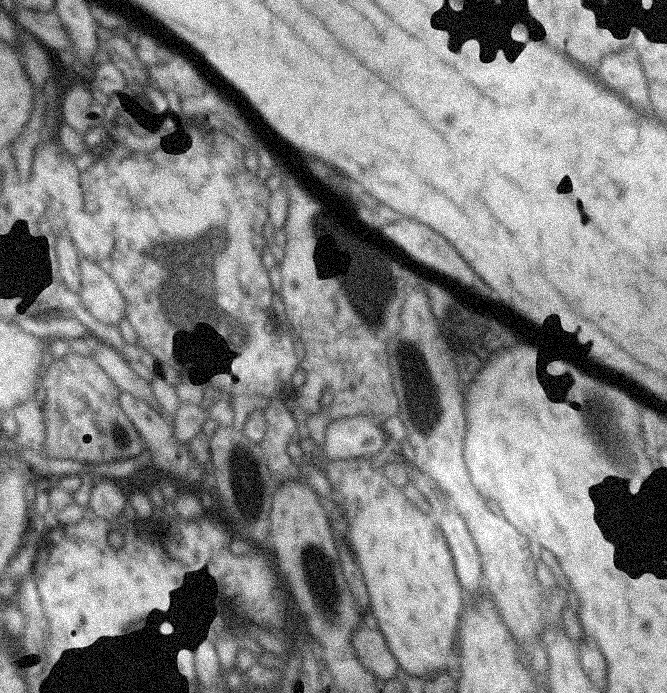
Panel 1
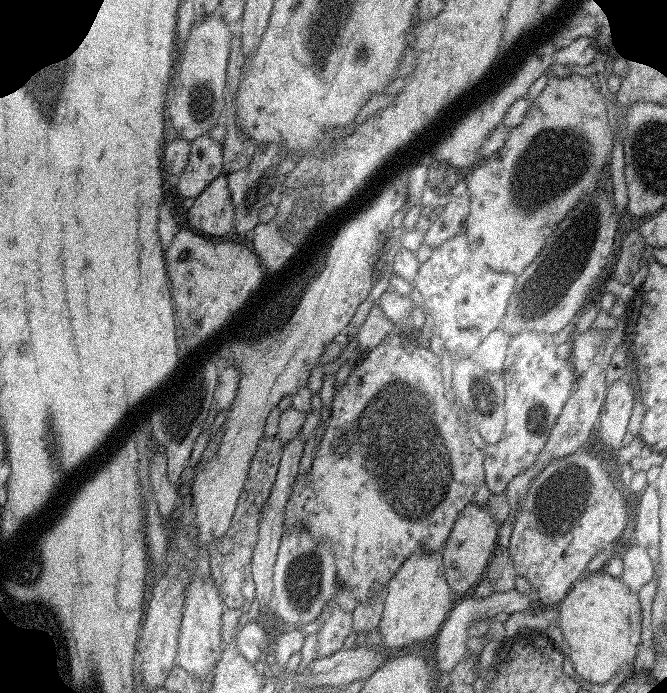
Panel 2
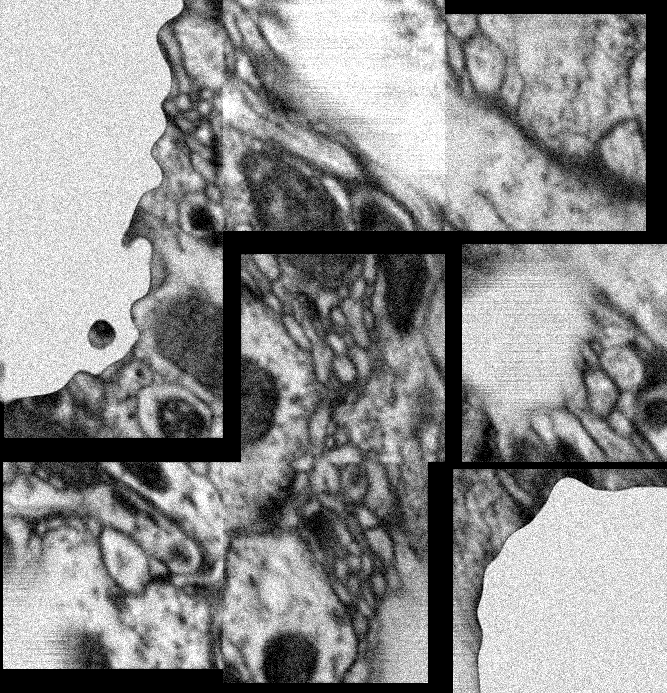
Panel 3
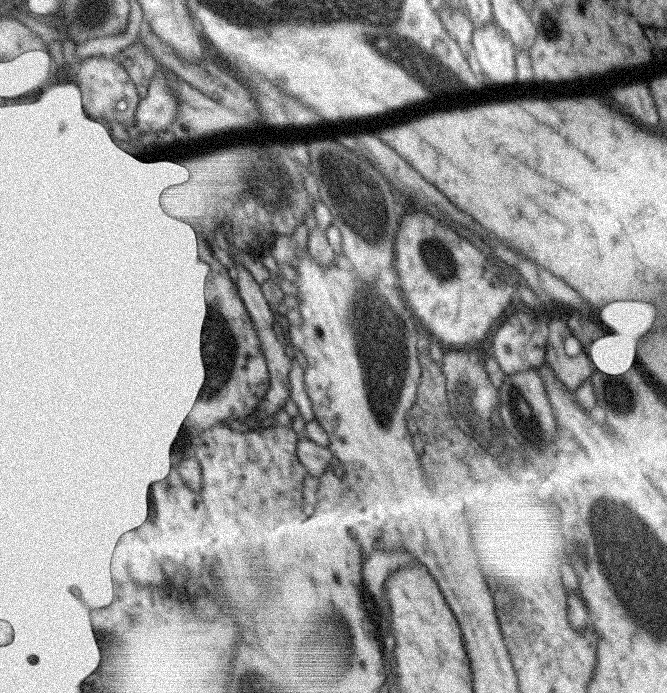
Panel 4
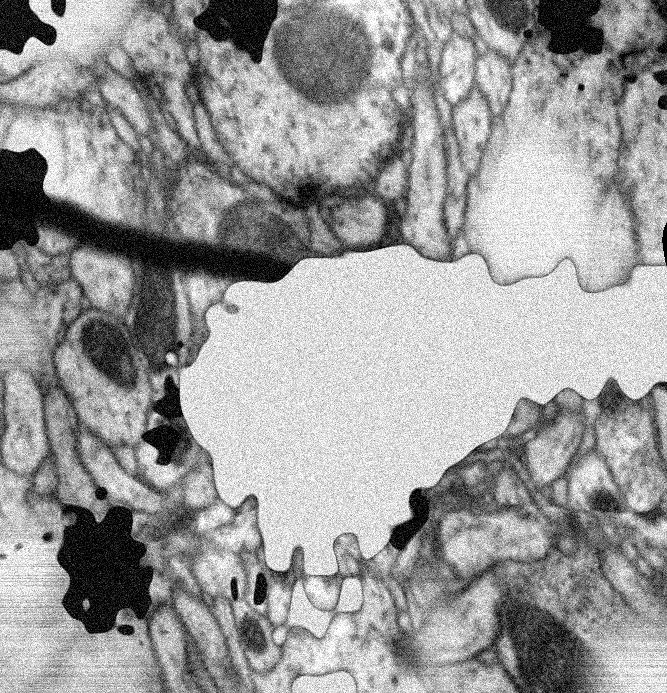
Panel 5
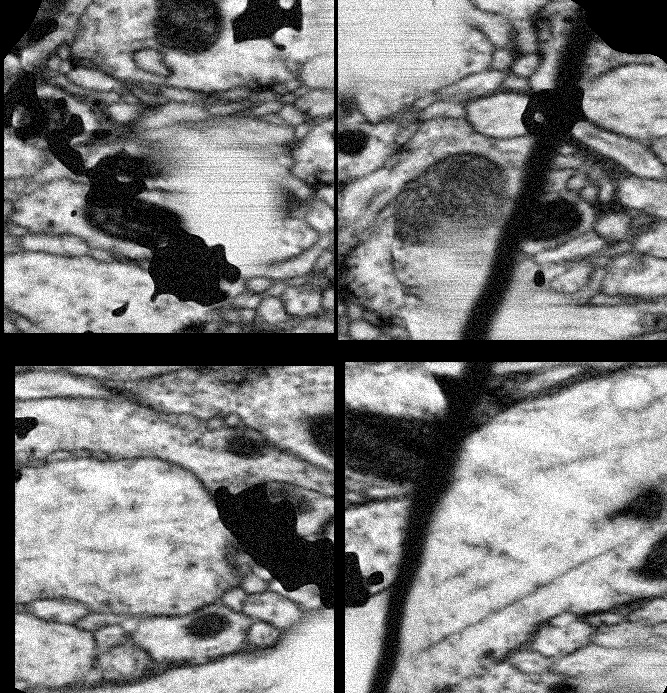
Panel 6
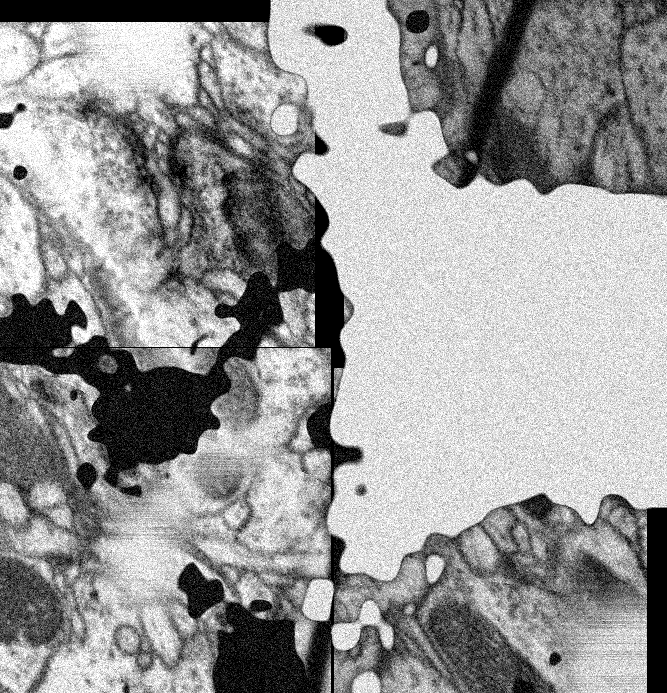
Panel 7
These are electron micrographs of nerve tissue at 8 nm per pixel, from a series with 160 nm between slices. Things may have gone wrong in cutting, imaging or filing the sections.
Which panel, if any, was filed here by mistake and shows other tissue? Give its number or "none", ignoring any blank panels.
none

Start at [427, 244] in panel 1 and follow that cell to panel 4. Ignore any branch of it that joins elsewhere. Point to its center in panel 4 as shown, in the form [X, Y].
[455, 293]

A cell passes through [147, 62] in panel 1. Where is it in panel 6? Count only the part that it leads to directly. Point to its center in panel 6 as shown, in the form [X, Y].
[633, 274]

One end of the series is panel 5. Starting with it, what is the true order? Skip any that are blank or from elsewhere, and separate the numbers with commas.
5, 7, 3, 4, 2, 6, 1

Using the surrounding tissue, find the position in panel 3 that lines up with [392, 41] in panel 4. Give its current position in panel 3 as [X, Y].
[400, 16]

